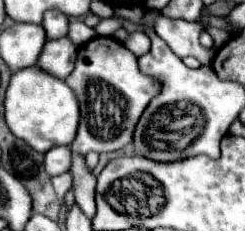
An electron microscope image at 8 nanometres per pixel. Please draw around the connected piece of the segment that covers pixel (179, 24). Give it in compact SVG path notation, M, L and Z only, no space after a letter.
M157 16L155 20L155 32L171 46L171 50L185 58L195 56L201 64L211 64L215 50L205 48L199 42L199 32L207 28L201 22L187 22L187 20L171 20L165 16Z

